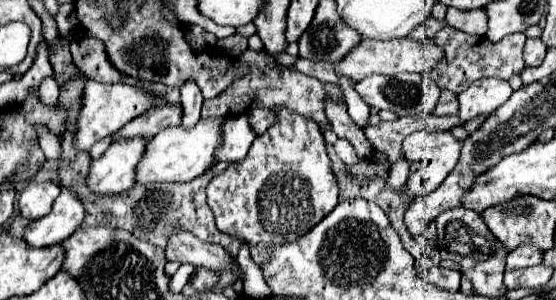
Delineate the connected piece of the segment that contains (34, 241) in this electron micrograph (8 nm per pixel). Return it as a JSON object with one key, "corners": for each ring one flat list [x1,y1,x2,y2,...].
{"corners":[[62,188,50,214,26,226,24,240,36,248,60,244,80,228,84,216,86,208,82,200,78,200,78,196,74,196,74,192,70,192,68,188]]}

